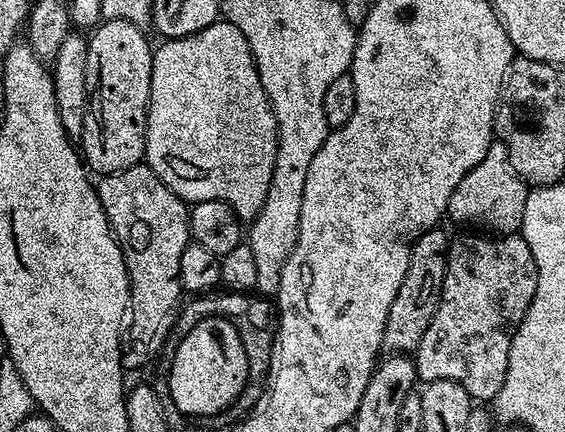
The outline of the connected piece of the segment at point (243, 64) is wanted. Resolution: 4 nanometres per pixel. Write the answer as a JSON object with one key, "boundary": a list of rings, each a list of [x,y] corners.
{"boundary":[[[217,19],[216,23],[206,26],[189,36],[173,36],[163,41],[161,48],[157,47],[152,54],[152,73],[150,74],[150,98],[148,99],[148,129],[146,130],[146,142],[144,143],[144,160],[149,168],[153,168],[156,177],[167,182],[175,196],[185,202],[198,200],[221,200],[229,204],[241,221],[251,221],[253,215],[260,210],[260,205],[266,202],[268,193],[268,180],[274,174],[274,158],[276,157],[276,137],[278,125],[274,110],[268,103],[266,90],[262,90],[256,63],[252,57],[250,46],[238,30],[226,19]]]}

